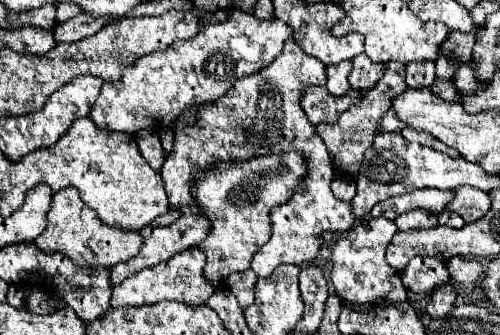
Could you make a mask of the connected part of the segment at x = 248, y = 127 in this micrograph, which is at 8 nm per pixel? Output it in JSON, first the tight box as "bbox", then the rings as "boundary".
{"bbox":[110,41,354,285],"boundary":[[[294,41],[284,45],[278,61],[270,63],[266,69],[236,81],[234,87],[212,107],[200,109],[198,121],[190,127],[176,125],[174,129],[174,149],[166,163],[162,165],[162,179],[168,193],[170,209],[178,209],[180,217],[168,227],[152,229],[152,235],[144,239],[144,245],[136,257],[126,263],[118,263],[110,269],[110,285],[118,285],[126,277],[138,273],[140,269],[152,267],[156,263],[168,261],[182,249],[202,243],[202,237],[210,233],[210,219],[198,207],[192,185],[194,177],[206,169],[212,169],[218,163],[230,161],[250,161],[254,157],[300,151],[306,157],[308,173],[302,177],[300,185],[294,189],[292,197],[286,203],[276,205],[270,211],[272,237],[256,253],[256,263],[252,271],[258,277],[270,277],[272,271],[282,263],[306,265],[316,259],[320,251],[320,233],[322,231],[346,231],[354,225],[352,205],[336,199],[330,191],[334,179],[334,169],[328,157],[328,151],[322,139],[316,133],[316,127],[308,121],[300,107],[300,91],[308,85],[324,85],[326,67],[316,59],[306,55]]]}

